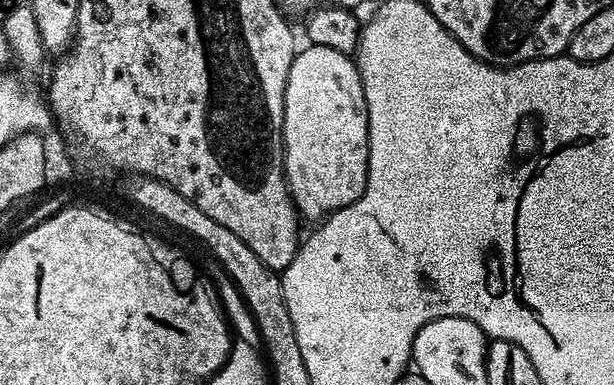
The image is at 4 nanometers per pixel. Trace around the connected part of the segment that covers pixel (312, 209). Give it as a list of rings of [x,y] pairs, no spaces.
[[[308,45],[301,48],[293,59],[284,96],[284,178],[288,180],[288,190],[292,192],[292,201],[296,204],[297,214],[304,219],[309,217],[312,223],[319,222],[325,215],[335,213],[342,207],[354,204],[364,194],[368,182],[368,104],[362,87],[360,70],[349,54],[334,51],[330,47]]]

